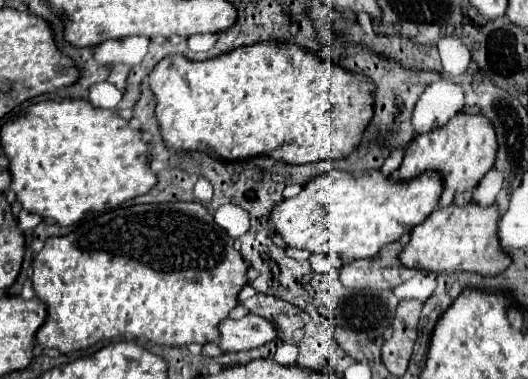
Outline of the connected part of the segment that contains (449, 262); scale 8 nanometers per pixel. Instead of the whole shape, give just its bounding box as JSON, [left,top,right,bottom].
[400,200,512,274]

